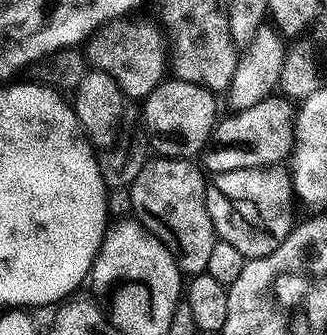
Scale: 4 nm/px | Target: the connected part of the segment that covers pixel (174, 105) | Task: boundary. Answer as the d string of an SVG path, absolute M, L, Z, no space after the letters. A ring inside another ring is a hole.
M178 79L160 81L159 86L141 101L143 121L147 124L148 131L146 132L153 138L154 152L161 157L188 159L202 154L212 140L217 118L220 116L215 101L217 101L216 94L206 89L204 85ZM153 136L155 136L155 141Z

